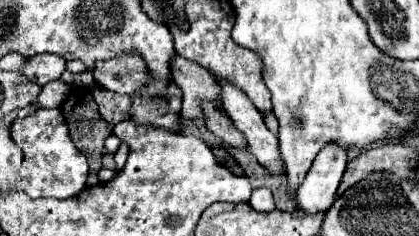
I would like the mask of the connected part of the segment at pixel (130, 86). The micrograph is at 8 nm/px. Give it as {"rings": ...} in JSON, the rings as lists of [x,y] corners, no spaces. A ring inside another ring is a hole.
{"rings":[[[119,54],[111,60],[101,60],[93,68],[95,82],[111,92],[133,94],[149,82],[149,70],[143,58],[137,54]]]}

